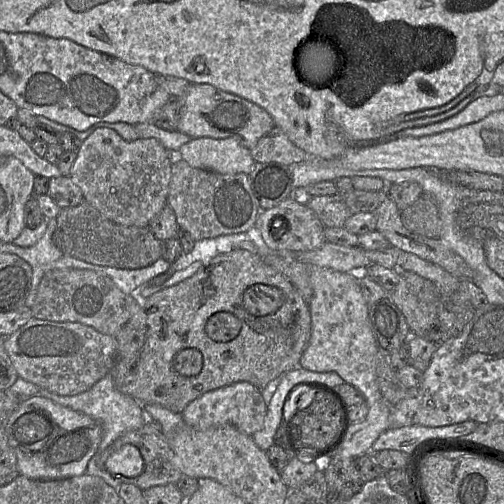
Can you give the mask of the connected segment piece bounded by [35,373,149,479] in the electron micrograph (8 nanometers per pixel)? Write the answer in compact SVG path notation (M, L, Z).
M111 373L101 378L87 391L79 394L62 396L45 389L40 389L35 395L48 398L61 406L88 415L101 424L102 440L97 451L88 462L86 473L92 475L92 472L95 472L102 479L103 471L99 469L98 461L104 450L124 433L141 427L149 420L146 417L142 404L117 390Z

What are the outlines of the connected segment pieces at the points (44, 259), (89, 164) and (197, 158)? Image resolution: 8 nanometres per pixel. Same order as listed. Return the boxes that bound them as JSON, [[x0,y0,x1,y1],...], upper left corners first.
[[7,217,63,267],[70,127,173,227],[177,138,255,174]]

